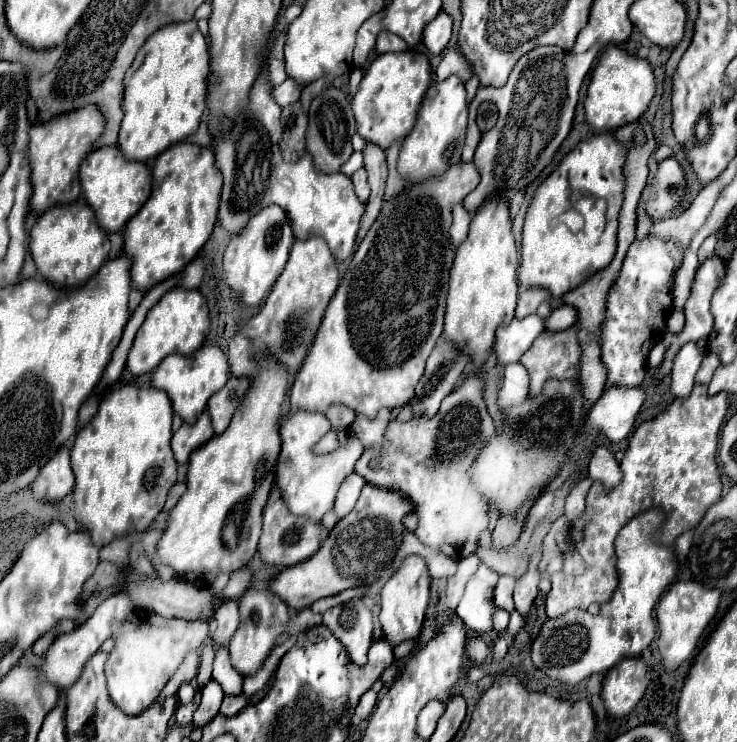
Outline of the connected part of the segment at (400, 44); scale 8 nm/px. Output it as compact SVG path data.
M384 32L378 36L376 40L376 50L378 54L386 54L386 52L402 52L406 50L406 42L402 38L398 38L396 34L390 34L390 32Z

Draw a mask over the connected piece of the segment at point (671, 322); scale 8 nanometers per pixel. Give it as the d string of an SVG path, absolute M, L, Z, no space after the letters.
M674 310L674 312L668 316L666 326L668 326L668 330L672 330L672 332L680 332L680 330L684 328L684 314L678 312L678 310Z

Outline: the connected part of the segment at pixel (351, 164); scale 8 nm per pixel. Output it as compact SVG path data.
M354 152L352 156L350 156L350 160L342 166L342 174L346 174L346 176L352 176L356 170L360 170L362 168L362 154L360 152Z

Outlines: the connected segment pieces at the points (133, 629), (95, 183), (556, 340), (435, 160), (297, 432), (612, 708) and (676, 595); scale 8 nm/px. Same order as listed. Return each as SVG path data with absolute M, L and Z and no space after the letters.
M140 612L134 614L134 618L116 624L112 638L116 640L116 646L104 668L108 696L124 714L140 714L160 696L184 656L206 642L208 624L202 620L186 622L178 618L162 618L152 612Z
M104 146L84 158L80 166L80 184L100 226L106 232L120 232L148 200L152 192L152 174L144 162L126 160L118 146Z
M576 326L564 332L544 332L536 342L522 354L520 364L530 376L530 394L540 394L540 386L548 378L572 378L578 374L580 346Z
M450 76L444 82L436 82L428 88L424 102L418 110L416 124L412 132L404 138L398 172L412 184L422 182L424 178L442 174L448 166L460 162L464 138L466 138L466 120L468 120L468 102L466 90L460 76Z
M301 410L289 412L280 426L281 450L278 456L278 466L276 466L278 478L275 483L282 492L282 498L288 510L296 516L312 518L314 522L320 522L322 516L334 506L334 498L336 498L336 492L342 480L354 472L354 464L364 452L360 442L356 442L352 434L342 430L338 432L340 450L336 450L336 454L324 454L324 456L312 454L312 444L316 444L320 436L328 432L328 428L330 424L324 414Z
M626 658L606 674L602 682L602 700L610 716L622 718L636 708L646 690L646 674L648 666L642 658Z
M692 580L674 582L668 588L668 592L662 594L662 598L656 606L656 618L658 618L658 626L660 626L658 650L664 660L666 670L678 668L682 662L686 662L692 656L692 652L698 644L698 638L702 636L708 622L714 618L718 604L720 604L720 590L708 590Z

